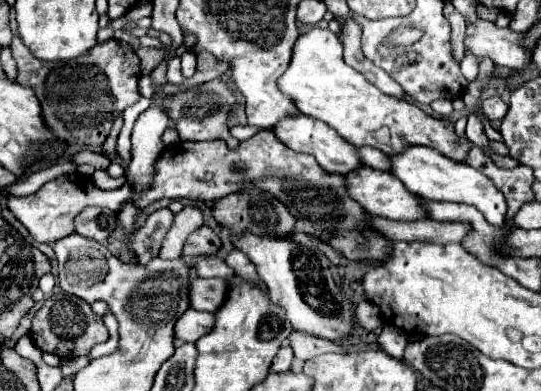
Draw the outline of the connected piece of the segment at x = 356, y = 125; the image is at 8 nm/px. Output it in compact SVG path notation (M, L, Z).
M314 27L308 33L298 35L292 47L290 65L284 75L278 77L278 89L294 101L298 111L324 121L352 145L374 145L386 155L400 153L404 145L410 143L426 145L460 163L472 147L466 137L458 139L454 135L454 123L434 119L416 105L386 97L380 89L370 85L362 73L344 63L342 43L330 29Z

